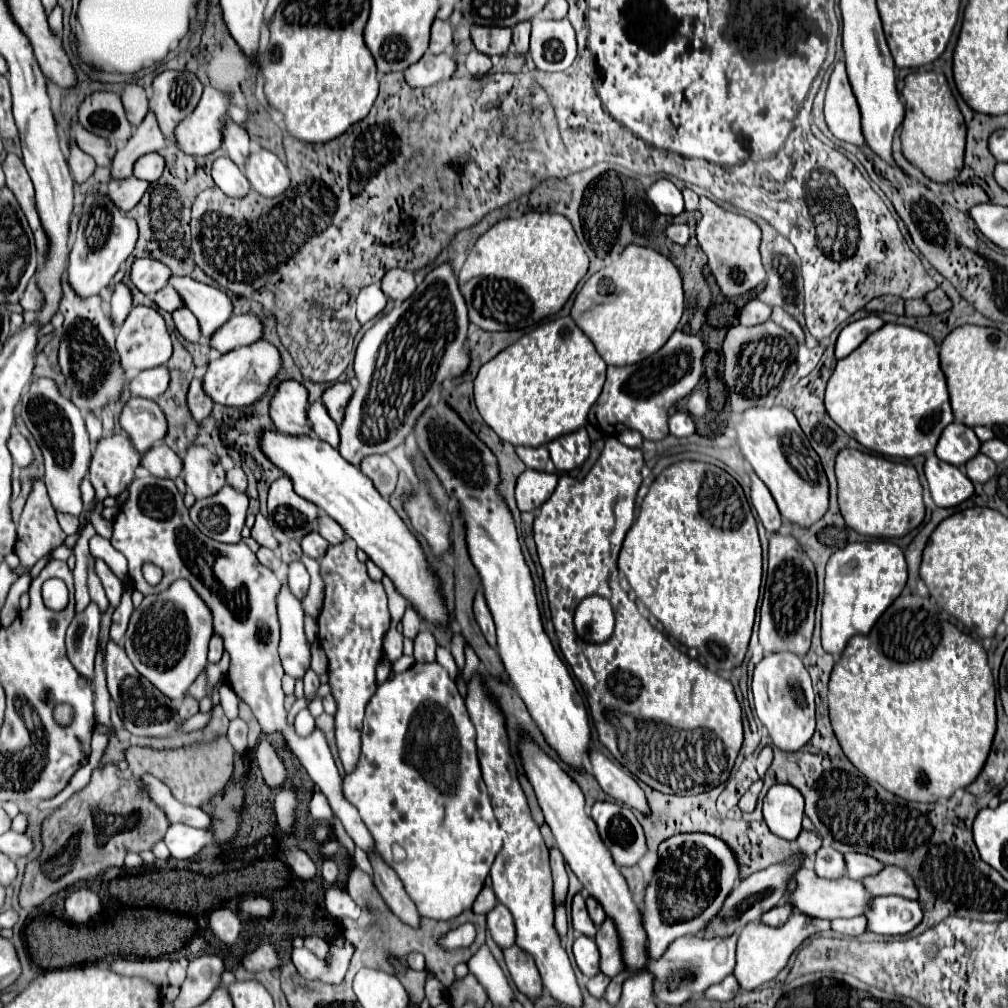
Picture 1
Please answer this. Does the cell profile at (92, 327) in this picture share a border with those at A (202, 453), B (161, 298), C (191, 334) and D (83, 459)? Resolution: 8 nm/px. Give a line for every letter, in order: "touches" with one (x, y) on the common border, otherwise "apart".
A: apart
B: apart
C: apart
D: touches (74, 404)

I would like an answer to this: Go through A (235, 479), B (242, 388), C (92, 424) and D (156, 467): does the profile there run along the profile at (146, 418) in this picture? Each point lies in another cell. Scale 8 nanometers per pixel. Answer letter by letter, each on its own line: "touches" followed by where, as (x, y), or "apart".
A: apart
B: apart
C: apart
D: touches (151, 446)

